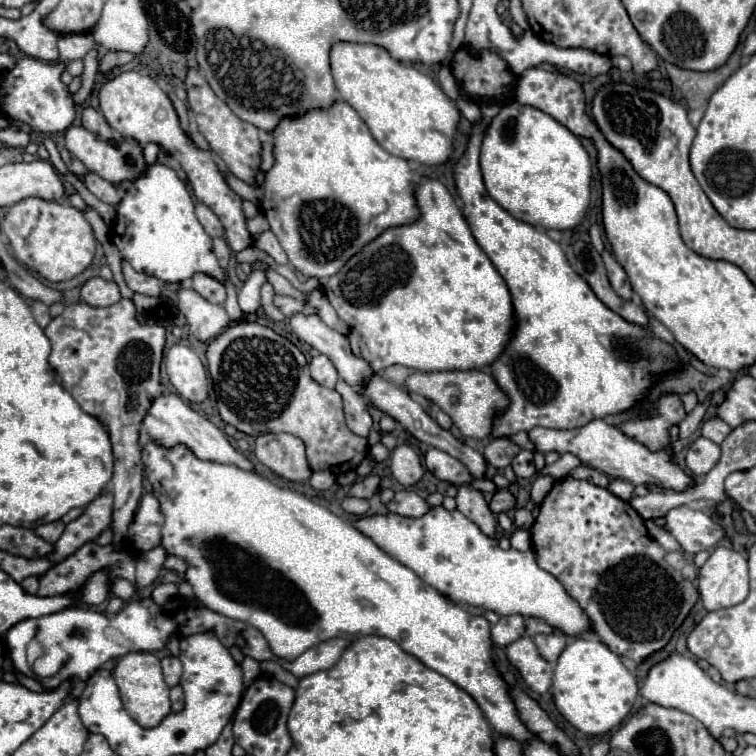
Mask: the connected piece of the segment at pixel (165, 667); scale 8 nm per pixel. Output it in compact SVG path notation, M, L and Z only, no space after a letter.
M164 656L162 658L162 672L164 672L164 680L168 686L176 686L180 682L180 674L182 674L182 664L178 658L174 656Z

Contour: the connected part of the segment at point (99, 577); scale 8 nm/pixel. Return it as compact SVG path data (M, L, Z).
M96 572L96 576L88 578L88 584L80 588L86 604L100 604L108 596L108 572Z

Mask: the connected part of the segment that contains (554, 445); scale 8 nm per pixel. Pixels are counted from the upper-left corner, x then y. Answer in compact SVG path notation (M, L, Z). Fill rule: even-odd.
M592 420L590 424L586 424L582 428L574 428L574 430L532 428L528 432L528 436L536 444L538 452L542 452L542 454L548 454L552 450L556 450L556 452L572 452L582 460L582 464L586 464L590 468L596 468L596 470L602 470L610 478L628 480L632 484L668 488L668 490L674 490L674 492L684 492L684 490L696 486L692 476L688 476L680 468L680 464L674 460L670 448L662 448L662 450L652 452L644 444L640 444L638 440L628 438L616 426L610 426L604 420Z

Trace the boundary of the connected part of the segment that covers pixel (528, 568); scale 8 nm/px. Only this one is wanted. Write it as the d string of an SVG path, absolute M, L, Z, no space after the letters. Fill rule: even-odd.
M436 506L420 518L404 518L398 514L370 516L370 518L360 518L356 522L356 528L368 538L372 538L386 554L390 554L392 558L414 570L416 576L420 576L420 580L424 580L426 584L430 584L432 588L436 588L438 592L442 592L444 596L448 596L458 604L478 606L484 610L492 610L500 616L522 614L522 616L544 618L548 620L548 624L552 624L554 628L562 630L568 636L582 634L588 630L588 616L580 612L580 606L576 604L576 600L572 600L566 594L562 584L536 564L536 556L532 550L526 552L518 552L514 548L502 550L494 538L484 536L480 528L476 528L476 524L472 524L472 520L468 520L458 510L448 512L446 508Z

